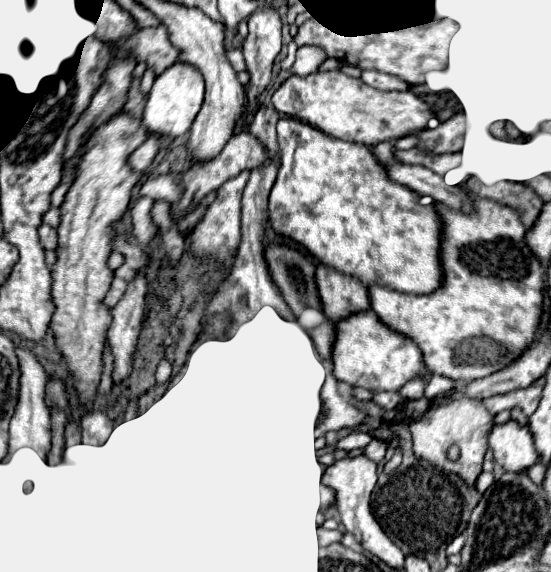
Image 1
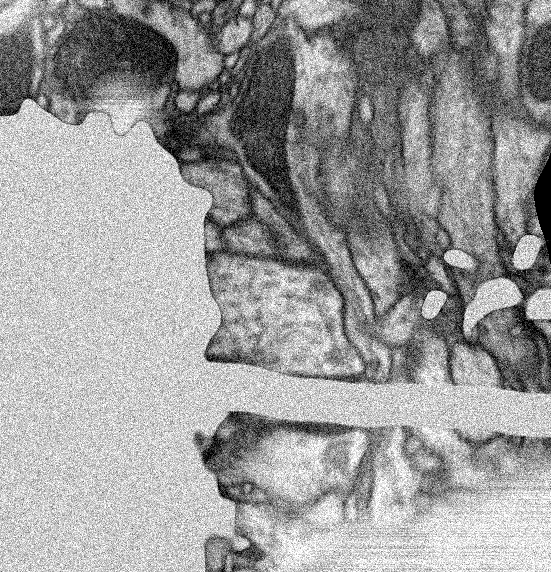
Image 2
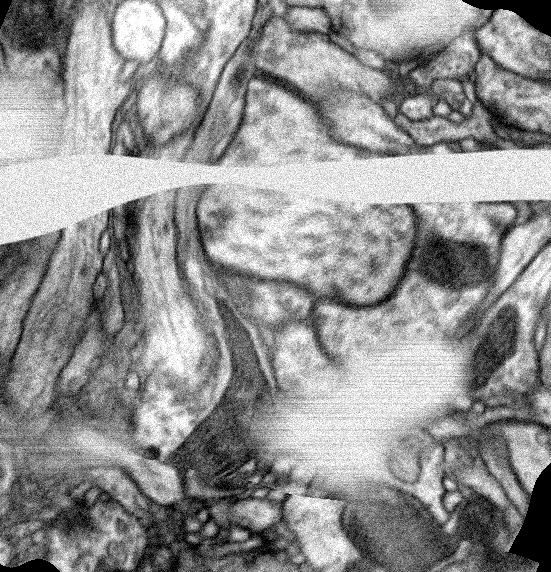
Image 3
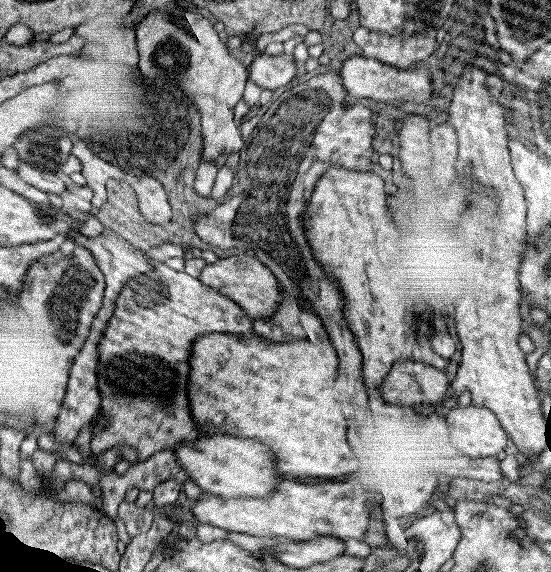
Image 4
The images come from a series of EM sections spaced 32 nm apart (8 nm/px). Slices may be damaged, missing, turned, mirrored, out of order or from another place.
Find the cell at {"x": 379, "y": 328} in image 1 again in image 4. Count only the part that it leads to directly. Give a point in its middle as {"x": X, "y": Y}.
{"x": 242, "y": 278}

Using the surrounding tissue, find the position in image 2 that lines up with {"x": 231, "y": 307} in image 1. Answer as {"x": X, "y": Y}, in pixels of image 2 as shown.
{"x": 333, "y": 205}

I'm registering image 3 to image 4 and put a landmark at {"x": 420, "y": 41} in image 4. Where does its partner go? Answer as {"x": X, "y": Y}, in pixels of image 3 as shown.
{"x": 94, "y": 483}

